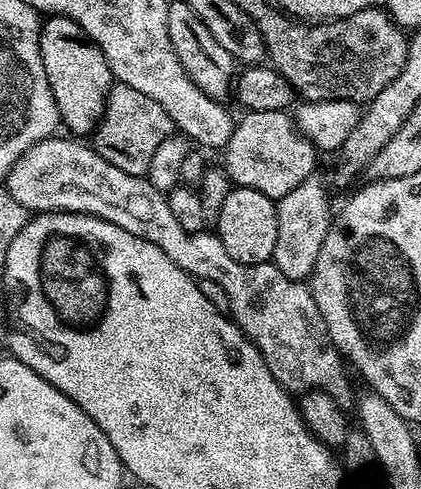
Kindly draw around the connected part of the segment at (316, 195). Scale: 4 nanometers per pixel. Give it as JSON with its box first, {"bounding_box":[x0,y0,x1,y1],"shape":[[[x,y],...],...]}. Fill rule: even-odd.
{"bounding_box":[271,176,332,282],"shape":[[[309,176],[300,186],[277,201],[277,238],[271,259],[277,269],[290,280],[302,282],[309,279],[332,223],[330,198],[320,176]]]}

